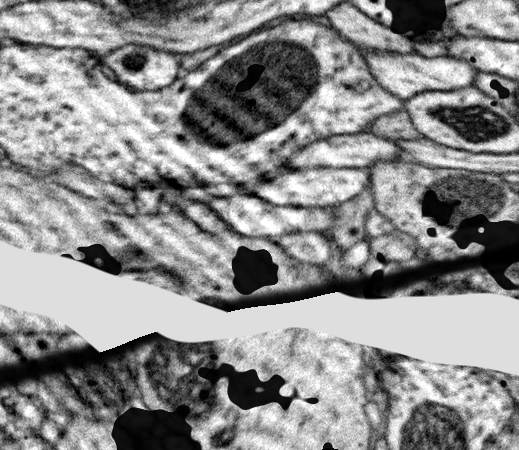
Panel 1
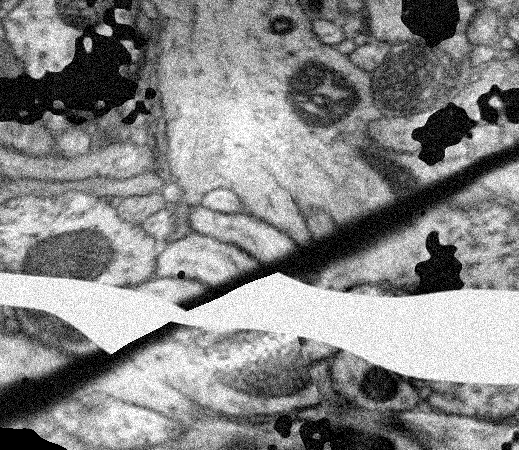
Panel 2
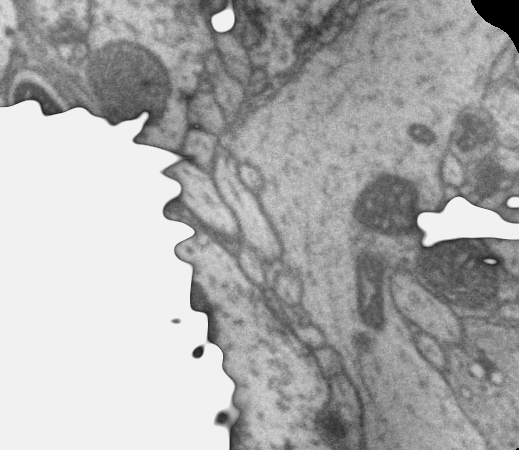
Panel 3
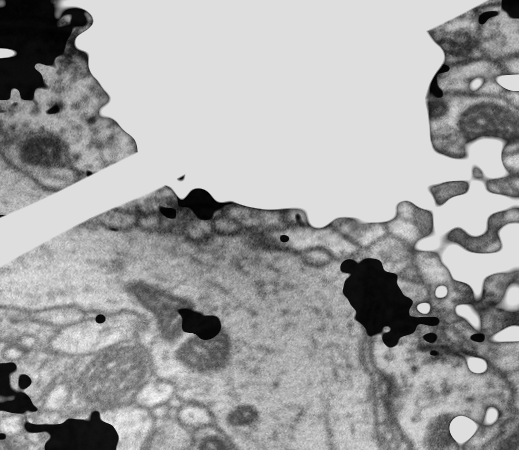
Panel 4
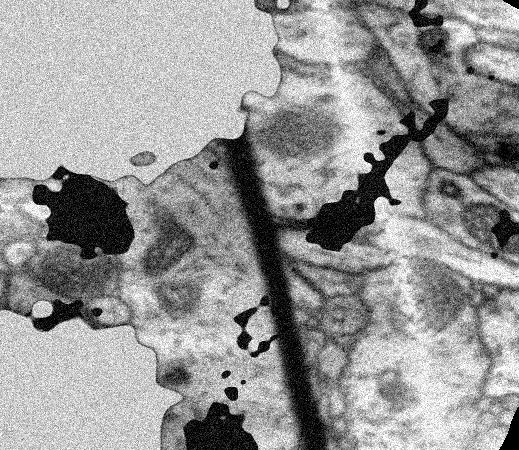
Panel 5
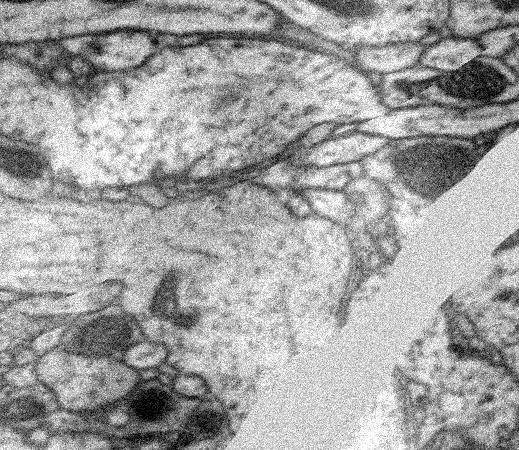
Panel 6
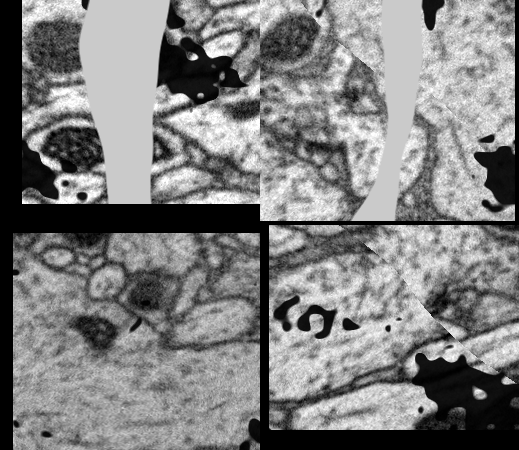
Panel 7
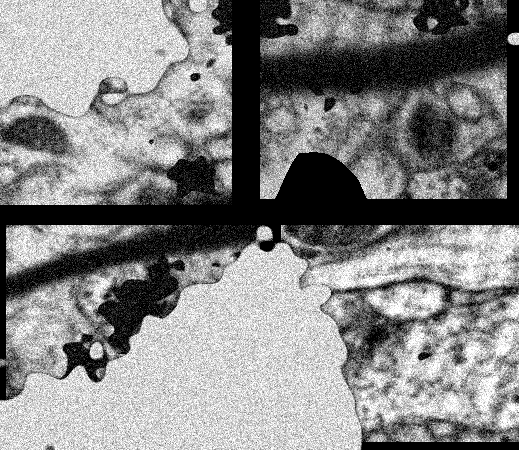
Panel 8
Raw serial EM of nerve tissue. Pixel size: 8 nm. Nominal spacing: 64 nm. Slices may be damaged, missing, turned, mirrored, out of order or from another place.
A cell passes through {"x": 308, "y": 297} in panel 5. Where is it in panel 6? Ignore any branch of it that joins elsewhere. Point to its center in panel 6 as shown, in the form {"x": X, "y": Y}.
{"x": 335, "y": 205}

